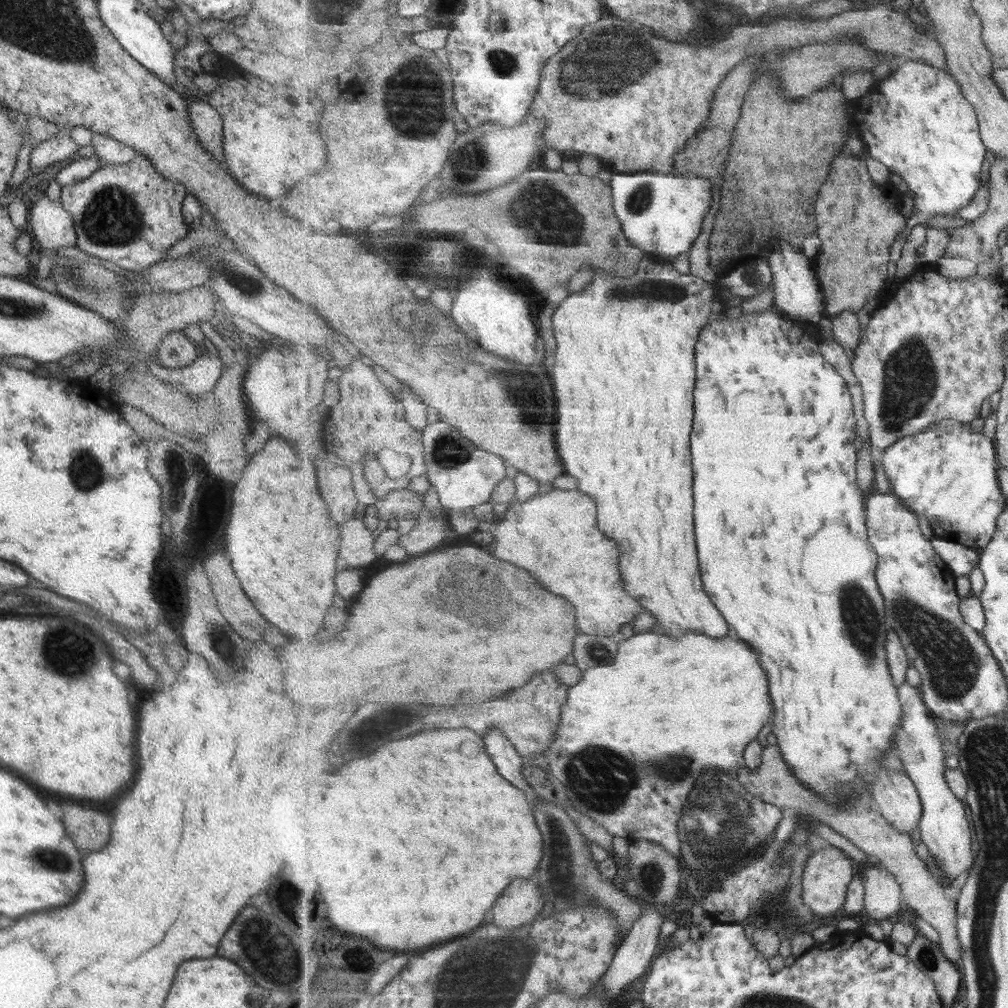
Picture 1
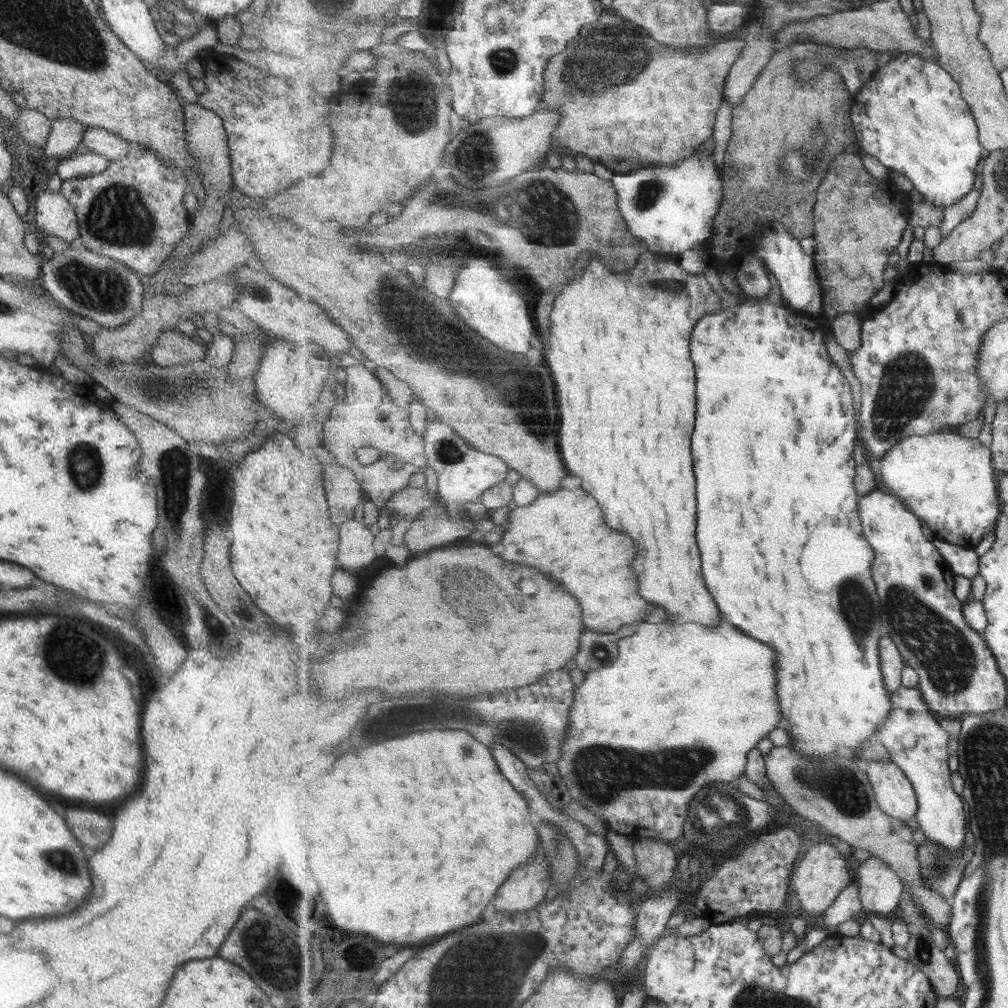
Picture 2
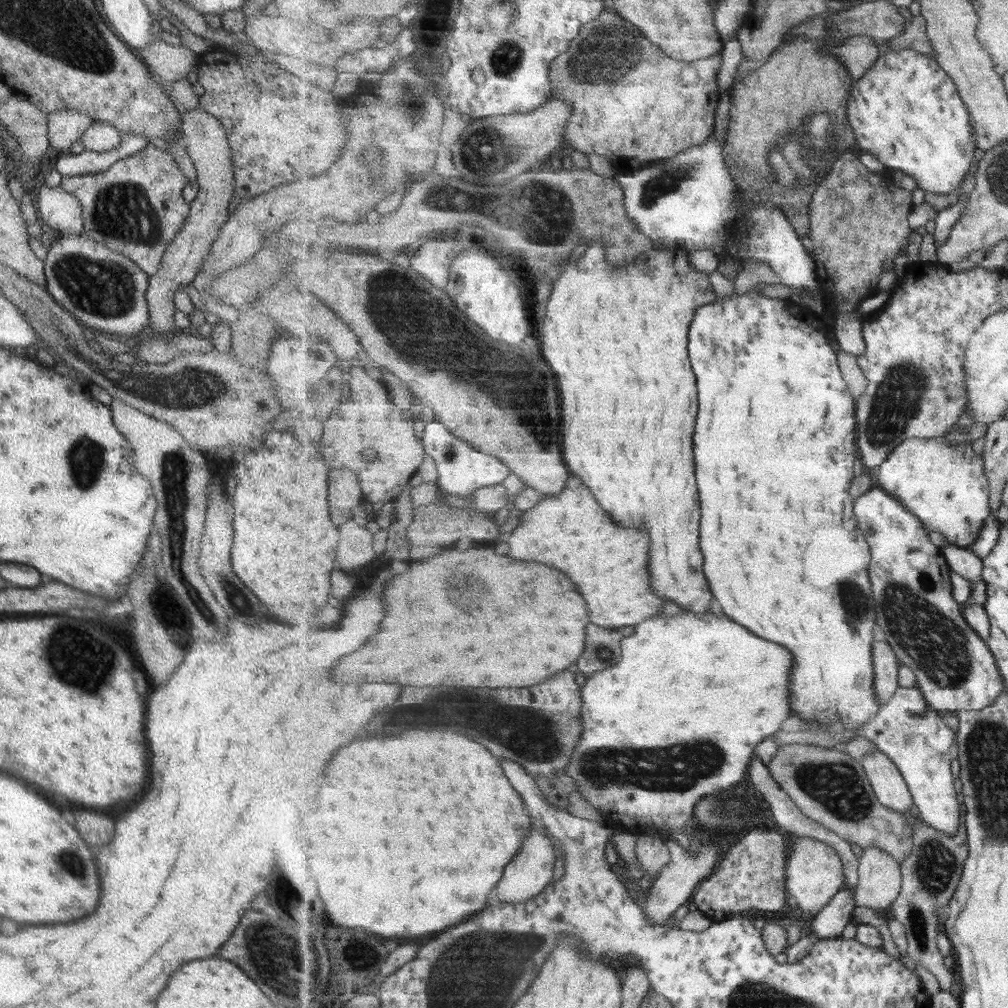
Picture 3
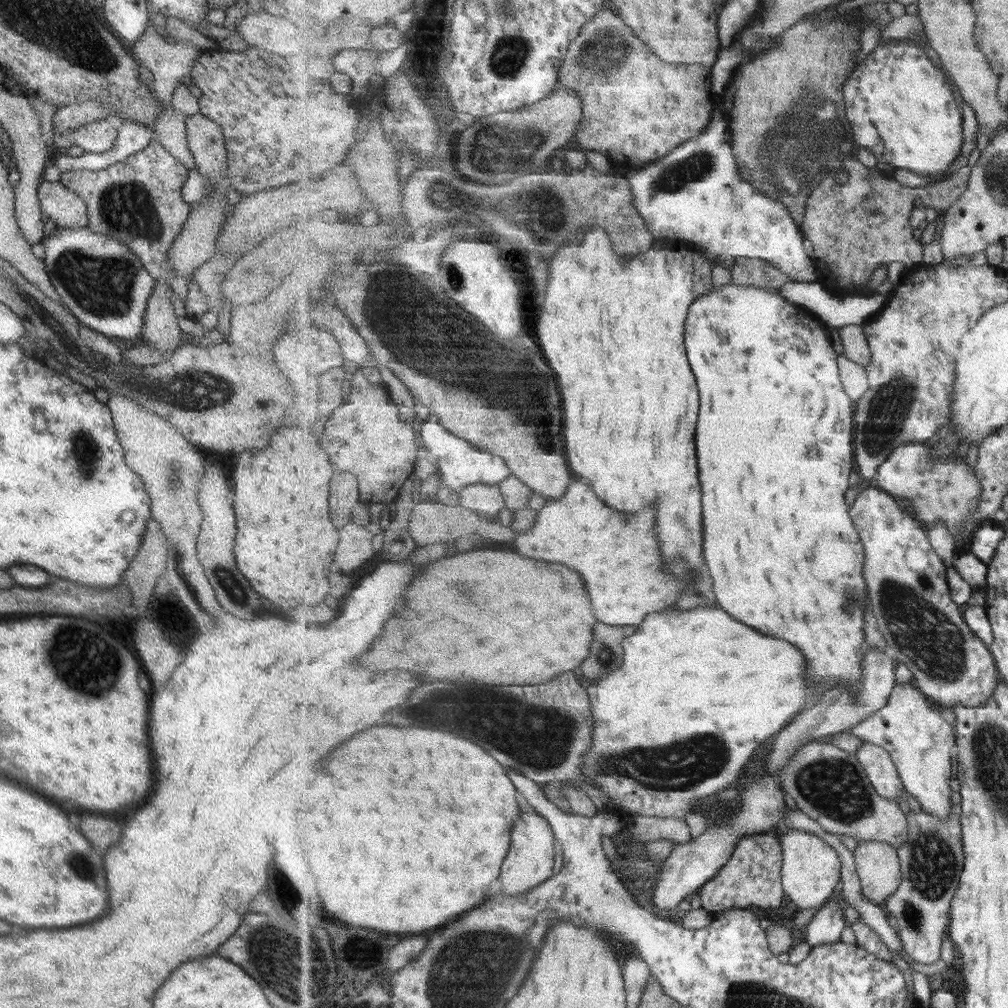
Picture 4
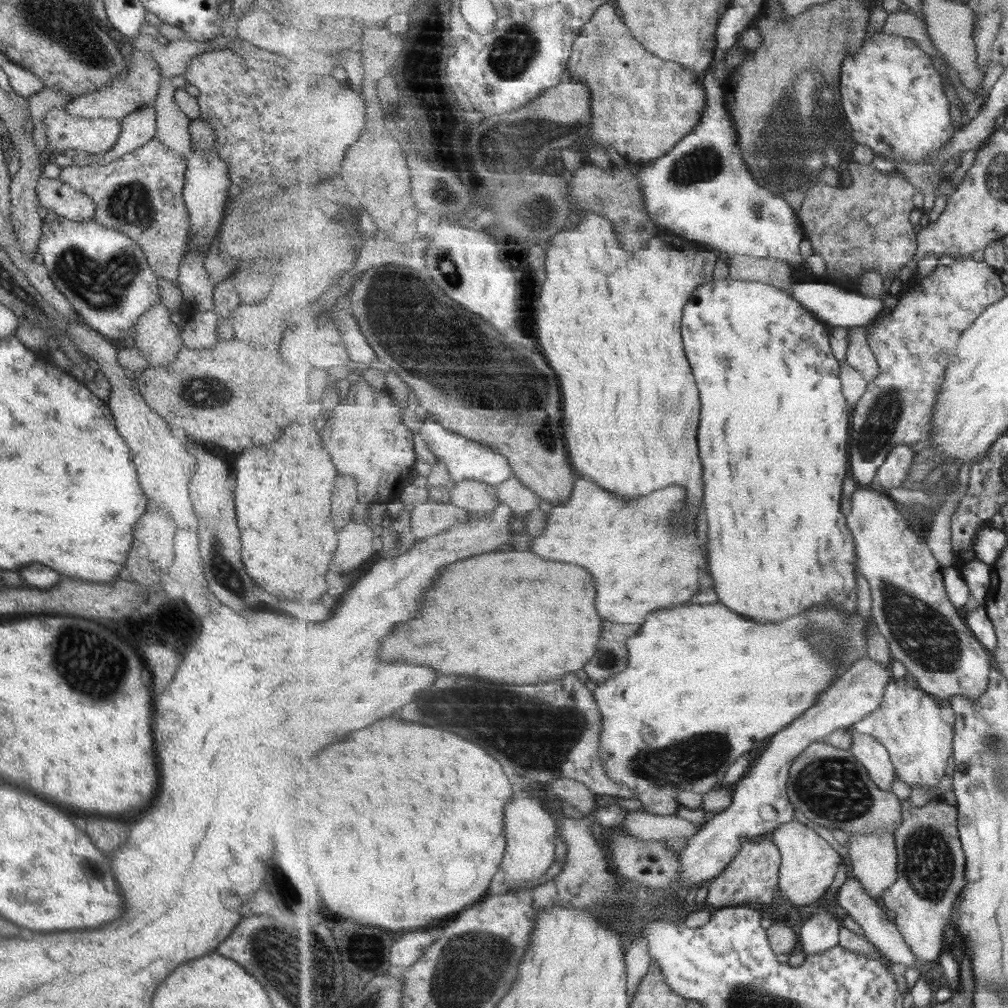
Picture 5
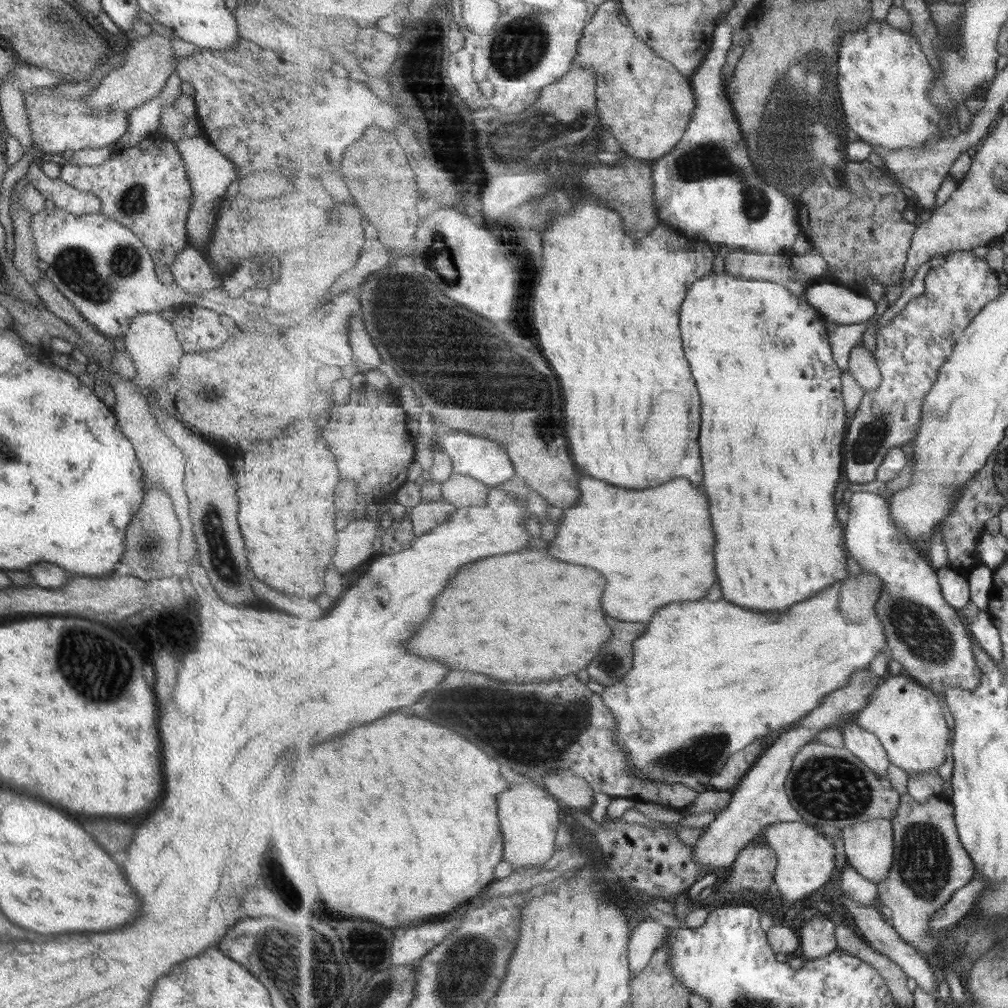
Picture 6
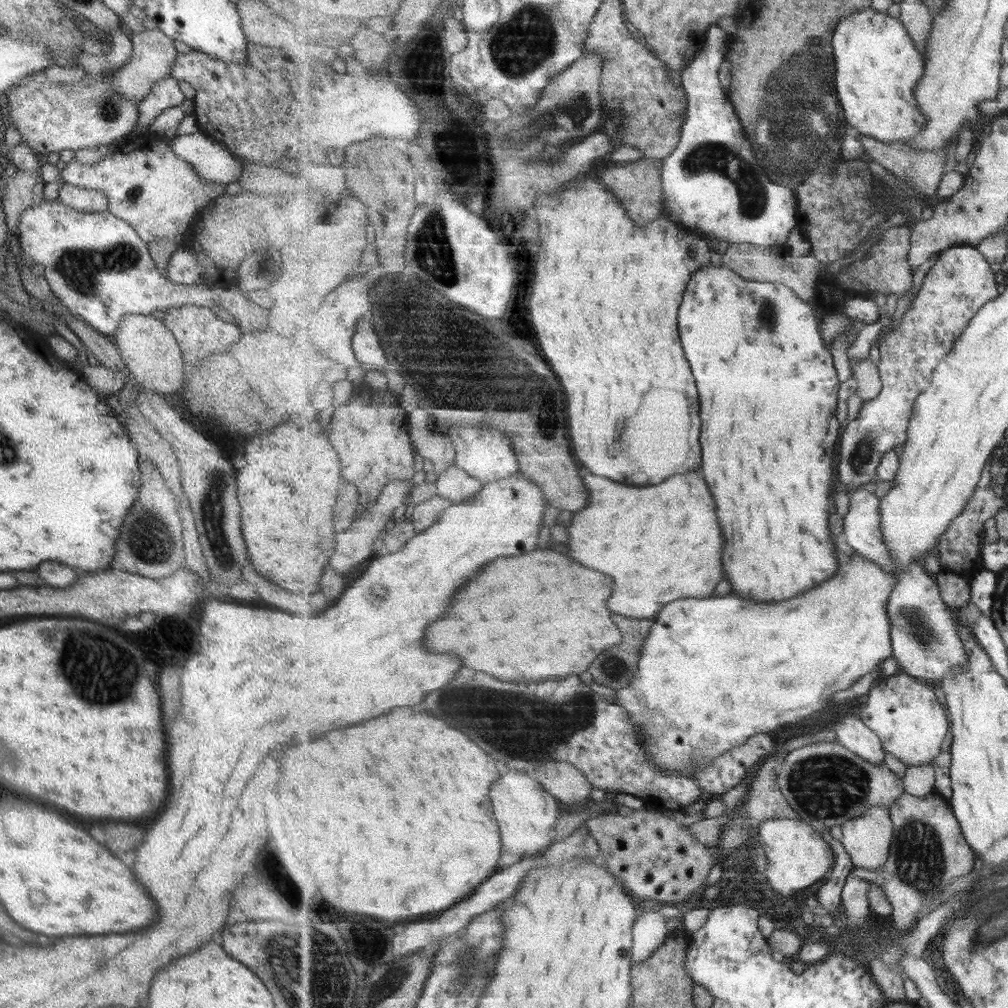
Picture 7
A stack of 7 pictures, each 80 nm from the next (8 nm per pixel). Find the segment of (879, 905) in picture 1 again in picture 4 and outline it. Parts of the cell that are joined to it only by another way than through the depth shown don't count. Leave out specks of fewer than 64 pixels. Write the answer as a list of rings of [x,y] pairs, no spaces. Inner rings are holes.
[[[857,841],[854,855],[863,894],[871,902],[885,906],[902,883],[898,849],[888,842]]]

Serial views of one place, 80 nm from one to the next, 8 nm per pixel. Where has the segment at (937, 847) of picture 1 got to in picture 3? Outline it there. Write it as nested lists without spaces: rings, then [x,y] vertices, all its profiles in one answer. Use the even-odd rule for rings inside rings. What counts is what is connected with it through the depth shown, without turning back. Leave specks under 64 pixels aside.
[[[900,686],[889,700],[889,704],[882,707],[881,711],[877,713],[877,717],[871,719],[871,723],[867,723],[857,730],[847,730],[838,725],[830,730],[821,731],[798,730],[787,733],[779,731],[774,735],[774,741],[781,745],[801,744],[832,748],[841,747],[845,742],[861,736],[876,744],[898,766],[914,797],[914,804],[917,808],[915,815],[925,820],[927,824],[934,826],[935,829],[939,829],[949,836],[955,836],[959,825],[963,824],[961,820],[962,806],[959,806],[954,785],[956,778],[953,778],[953,774],[951,774],[951,762],[955,758],[951,747],[958,738],[956,733],[945,723],[943,714],[931,708],[918,687]]]

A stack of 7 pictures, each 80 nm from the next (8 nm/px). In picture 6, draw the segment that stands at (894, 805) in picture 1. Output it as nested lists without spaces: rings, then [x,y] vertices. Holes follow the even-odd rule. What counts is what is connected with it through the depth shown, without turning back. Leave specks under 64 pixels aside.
[[[855,721],[841,728],[841,732],[845,738],[845,747],[854,752],[877,776],[887,778],[890,756],[882,741]]]

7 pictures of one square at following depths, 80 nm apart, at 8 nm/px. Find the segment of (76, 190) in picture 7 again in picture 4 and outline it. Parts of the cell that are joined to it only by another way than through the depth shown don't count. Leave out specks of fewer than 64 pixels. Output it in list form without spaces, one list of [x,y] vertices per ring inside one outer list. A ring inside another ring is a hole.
[[[41,181],[36,195],[44,220],[51,220],[55,228],[79,229],[86,226],[85,203],[59,181]]]

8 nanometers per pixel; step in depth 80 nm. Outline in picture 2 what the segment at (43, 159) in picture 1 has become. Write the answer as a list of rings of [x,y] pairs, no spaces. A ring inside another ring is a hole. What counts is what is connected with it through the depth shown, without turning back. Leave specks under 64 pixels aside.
[[[64,118],[53,120],[48,137],[41,147],[43,156],[47,156],[47,158],[71,156],[77,148],[77,144],[82,142],[81,132],[83,130],[85,128],[74,120]]]

